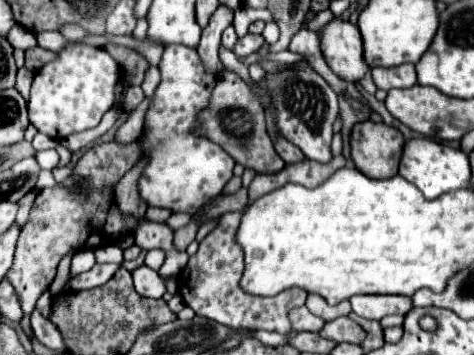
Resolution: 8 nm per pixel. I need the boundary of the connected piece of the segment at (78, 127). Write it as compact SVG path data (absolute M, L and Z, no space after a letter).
M84 44L64 48L58 52L58 60L48 62L34 76L28 100L30 124L54 140L98 126L100 118L114 106L114 86L120 78L118 68L116 60L104 48Z

